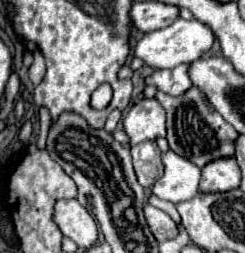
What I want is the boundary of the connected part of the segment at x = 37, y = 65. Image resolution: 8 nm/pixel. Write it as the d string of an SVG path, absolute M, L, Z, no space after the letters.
M35 49L33 51L35 53L35 61L33 61L33 65L29 67L29 79L33 81L33 85L39 85L39 81L43 79L43 75L45 75L45 59L43 59L43 55Z

